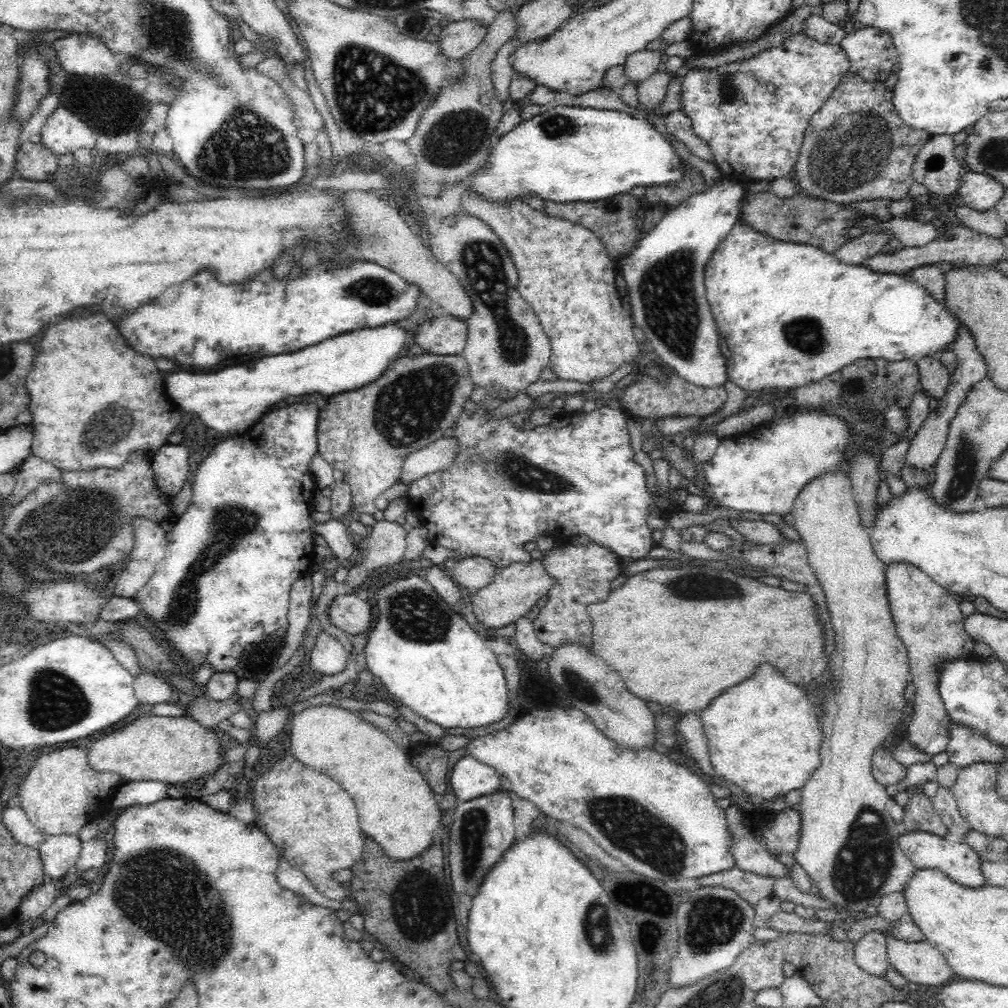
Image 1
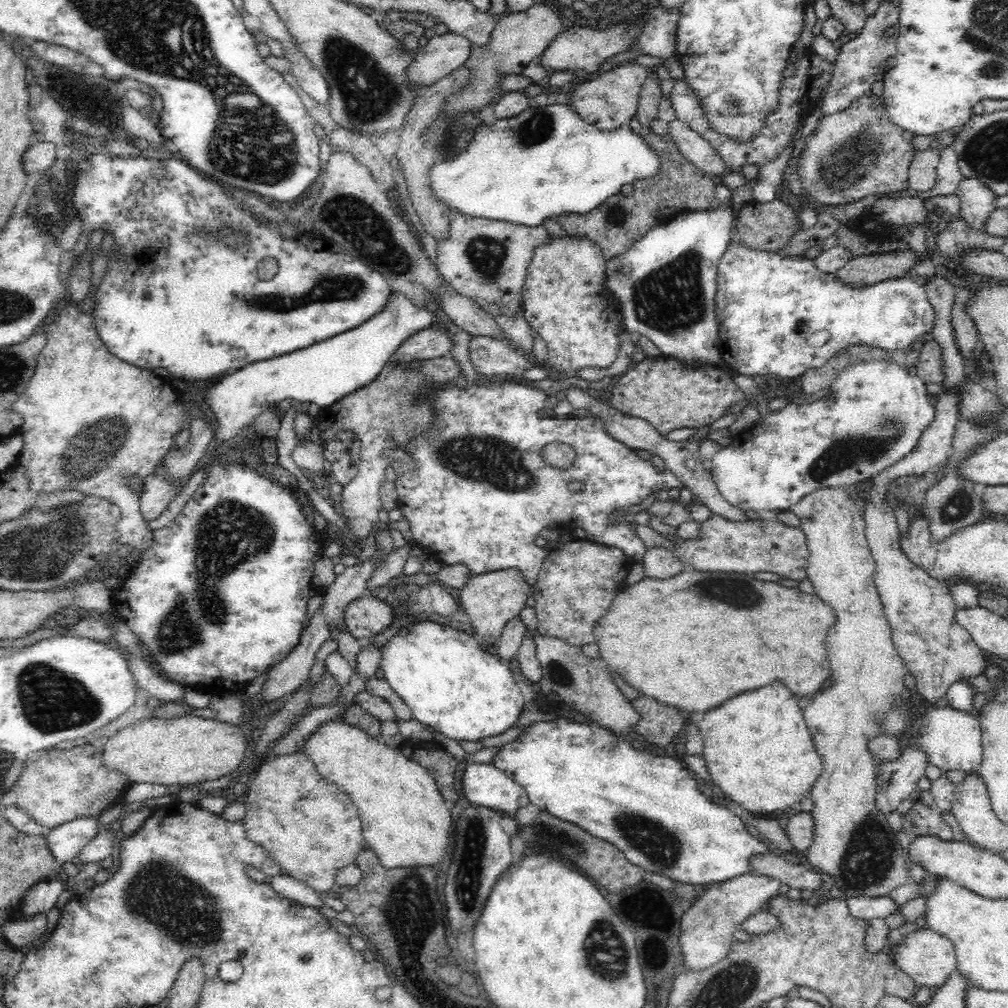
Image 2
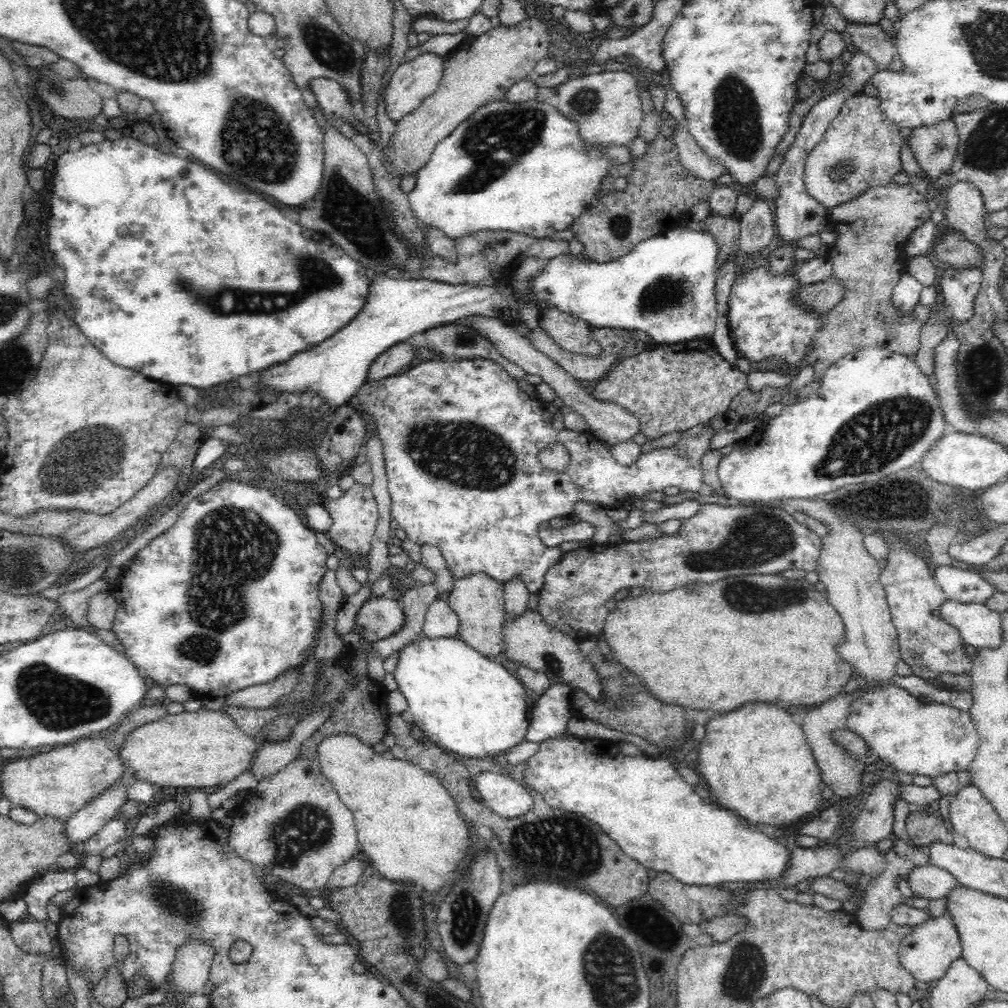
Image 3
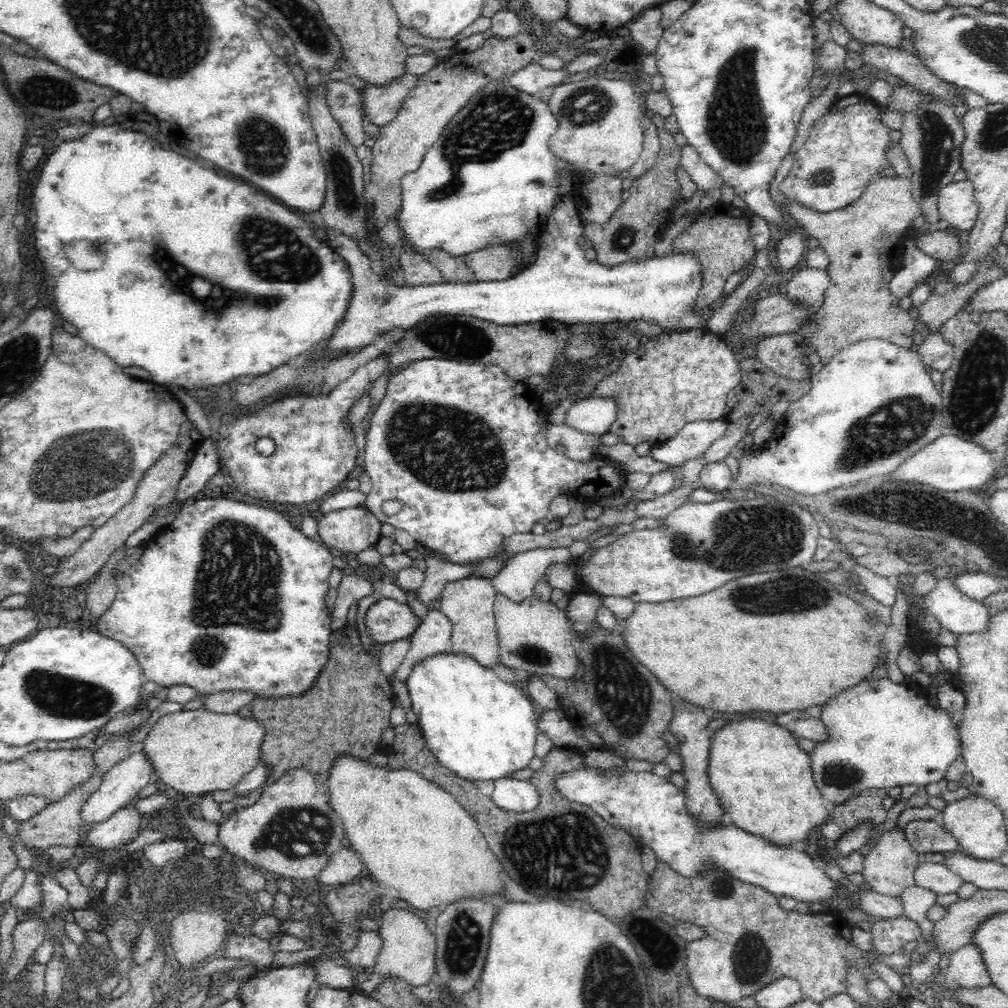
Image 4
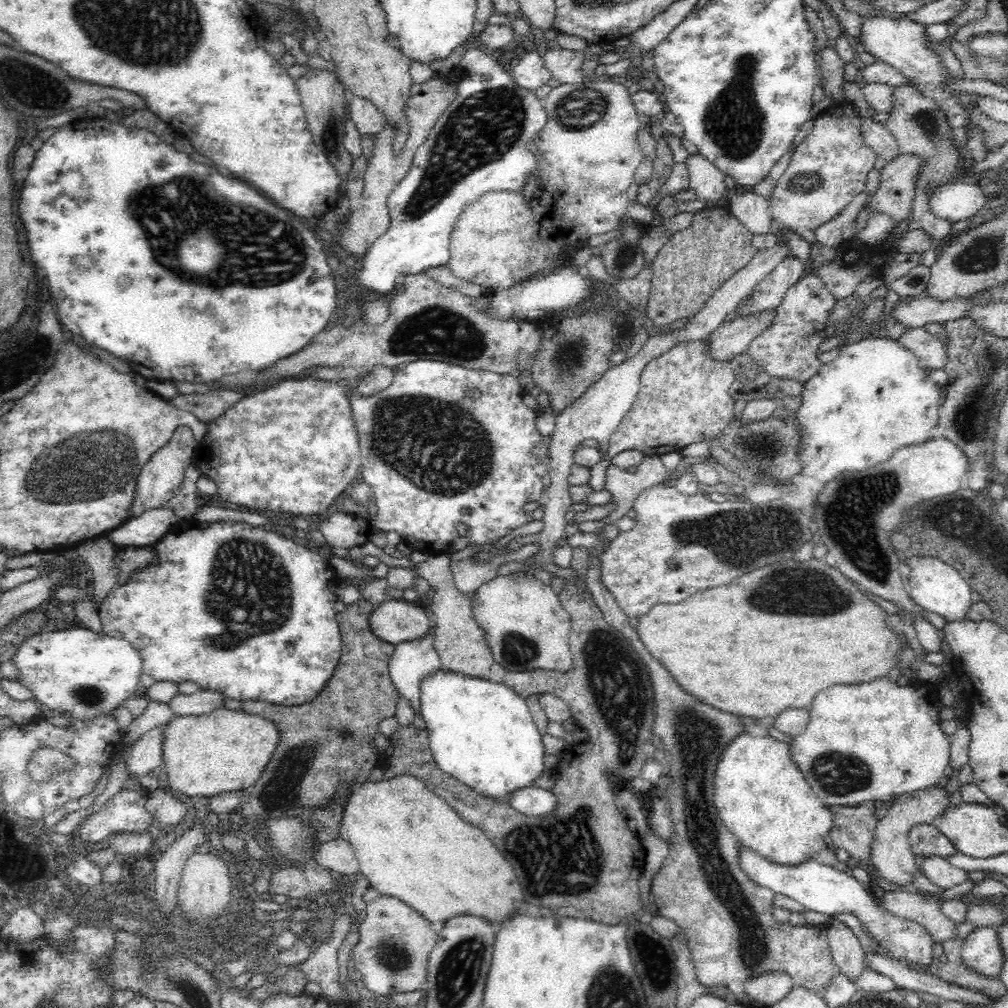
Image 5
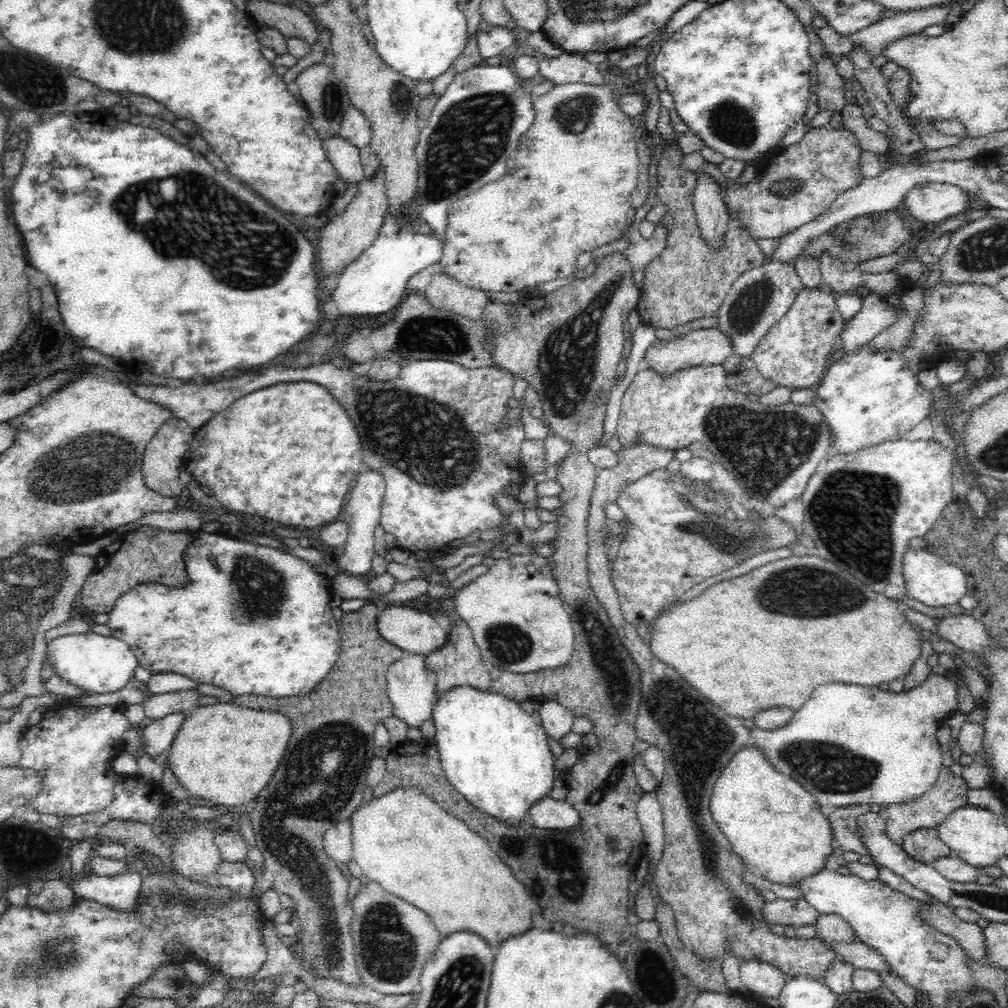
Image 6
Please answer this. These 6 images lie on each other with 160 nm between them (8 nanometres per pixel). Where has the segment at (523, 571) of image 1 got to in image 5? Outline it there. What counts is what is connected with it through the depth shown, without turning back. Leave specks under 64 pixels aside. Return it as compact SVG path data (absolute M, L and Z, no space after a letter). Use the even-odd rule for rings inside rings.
M446 554L431 556L428 560L415 565L414 571L427 580L434 589L431 604L431 618L435 621L435 641L433 646L441 659L441 669L461 672L476 678L488 679L494 656L485 640L485 633L471 613L475 593L460 592L455 585L453 572L449 568Z

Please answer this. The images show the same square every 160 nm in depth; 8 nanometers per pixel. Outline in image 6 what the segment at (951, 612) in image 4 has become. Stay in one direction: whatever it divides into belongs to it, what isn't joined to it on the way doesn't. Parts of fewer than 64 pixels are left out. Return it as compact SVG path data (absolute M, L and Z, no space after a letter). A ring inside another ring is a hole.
M924 548L907 549L903 556L903 575L905 589L911 599L931 608L942 609L947 606L960 604L967 594L967 580L965 574L954 564L946 562L942 557L932 554Z

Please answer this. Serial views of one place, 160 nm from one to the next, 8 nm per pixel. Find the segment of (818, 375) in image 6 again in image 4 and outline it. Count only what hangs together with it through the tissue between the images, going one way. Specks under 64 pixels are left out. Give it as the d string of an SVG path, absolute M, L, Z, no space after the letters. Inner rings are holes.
M806 266L798 270L792 279L784 284L785 294L789 300L807 304L813 318L822 306L829 280L826 269ZM800 332L772 335L758 344L758 360L776 375L790 380L809 379L811 368L802 364L804 339Z

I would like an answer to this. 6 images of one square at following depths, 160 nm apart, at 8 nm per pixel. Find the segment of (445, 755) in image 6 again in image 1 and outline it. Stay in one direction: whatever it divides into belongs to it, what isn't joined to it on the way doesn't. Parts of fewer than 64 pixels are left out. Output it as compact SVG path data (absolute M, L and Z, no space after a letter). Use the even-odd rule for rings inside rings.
M419 575L401 576L395 578L381 587L379 587L374 595L374 606L376 608L376 624L372 631L368 634L366 642L363 646L363 653L366 659L368 671L374 677L378 677L381 683L390 695L396 698L404 706L410 708L414 712L420 714L429 720L438 724L443 729L445 728L478 728L478 726L488 726L498 722L504 718L506 710L508 710L508 688L506 686L506 678L504 678L503 668L499 664L497 655L492 652L486 645L484 637L476 628L472 628L458 613L457 606L444 602L433 586L428 582L428 579L420 577ZM466 754L453 765L449 781L459 803L500 790L500 777L495 768Z

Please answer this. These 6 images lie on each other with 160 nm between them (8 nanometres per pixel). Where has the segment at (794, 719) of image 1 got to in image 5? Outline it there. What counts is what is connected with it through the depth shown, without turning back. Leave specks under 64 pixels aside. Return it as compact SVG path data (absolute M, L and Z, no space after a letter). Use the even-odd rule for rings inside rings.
M740 732L728 744L728 750L722 750L716 764L713 780L715 807L728 830L746 849L778 865L795 866L813 858L814 852L826 848L824 836L832 828L831 808L824 804L812 787L805 781L804 775L793 762L788 746L770 734L754 736L749 732Z

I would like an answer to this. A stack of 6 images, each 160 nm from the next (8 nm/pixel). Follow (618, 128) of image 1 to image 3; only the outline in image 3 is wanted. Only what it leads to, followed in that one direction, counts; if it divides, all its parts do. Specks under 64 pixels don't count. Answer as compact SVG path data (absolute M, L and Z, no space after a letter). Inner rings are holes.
M536 99L528 102L512 103L510 101L492 101L487 105L478 107L468 119L461 122L444 140L441 140L433 150L429 161L417 170L418 182L412 192L408 195L409 206L418 218L419 224L424 226L433 226L441 230L448 238L463 238L466 234L475 234L480 230L507 230L507 232L516 232L527 234L534 238L550 237L555 232L568 229L580 215L583 215L593 204L593 198L599 189L602 180L613 172L613 179L618 176L616 168L626 164L632 164L633 155L627 148L621 146L602 146L602 148L588 149L584 145L583 138L579 136L579 126L566 118L558 109L545 102L538 102Z

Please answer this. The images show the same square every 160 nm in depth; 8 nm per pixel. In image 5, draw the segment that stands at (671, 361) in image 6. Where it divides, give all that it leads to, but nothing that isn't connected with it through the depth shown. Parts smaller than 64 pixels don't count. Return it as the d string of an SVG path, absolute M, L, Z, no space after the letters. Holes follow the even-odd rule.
M776 309L760 310L760 313L737 316L731 321L724 321L709 334L708 345L712 356L730 361L737 354L744 353L749 344L775 319Z

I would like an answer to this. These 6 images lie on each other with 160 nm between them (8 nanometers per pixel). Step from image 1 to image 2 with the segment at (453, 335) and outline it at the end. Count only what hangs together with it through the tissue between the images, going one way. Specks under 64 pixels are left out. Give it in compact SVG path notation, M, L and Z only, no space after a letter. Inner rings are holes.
M441 325L426 326L407 338L391 356L390 363L407 364L410 360L428 360L449 356L453 341Z

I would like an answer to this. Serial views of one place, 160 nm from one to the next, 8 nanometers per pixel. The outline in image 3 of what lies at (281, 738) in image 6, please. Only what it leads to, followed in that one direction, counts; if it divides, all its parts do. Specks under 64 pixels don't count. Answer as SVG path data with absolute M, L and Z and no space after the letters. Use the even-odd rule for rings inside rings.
M202 708L196 712L170 713L154 722L136 726L126 734L118 755L128 760L129 771L141 781L146 780L161 787L190 786L191 789L202 787L209 790L219 785L227 785L236 776L240 776L253 761L254 750L256 750L256 738L241 731L234 720L222 710L213 711Z

